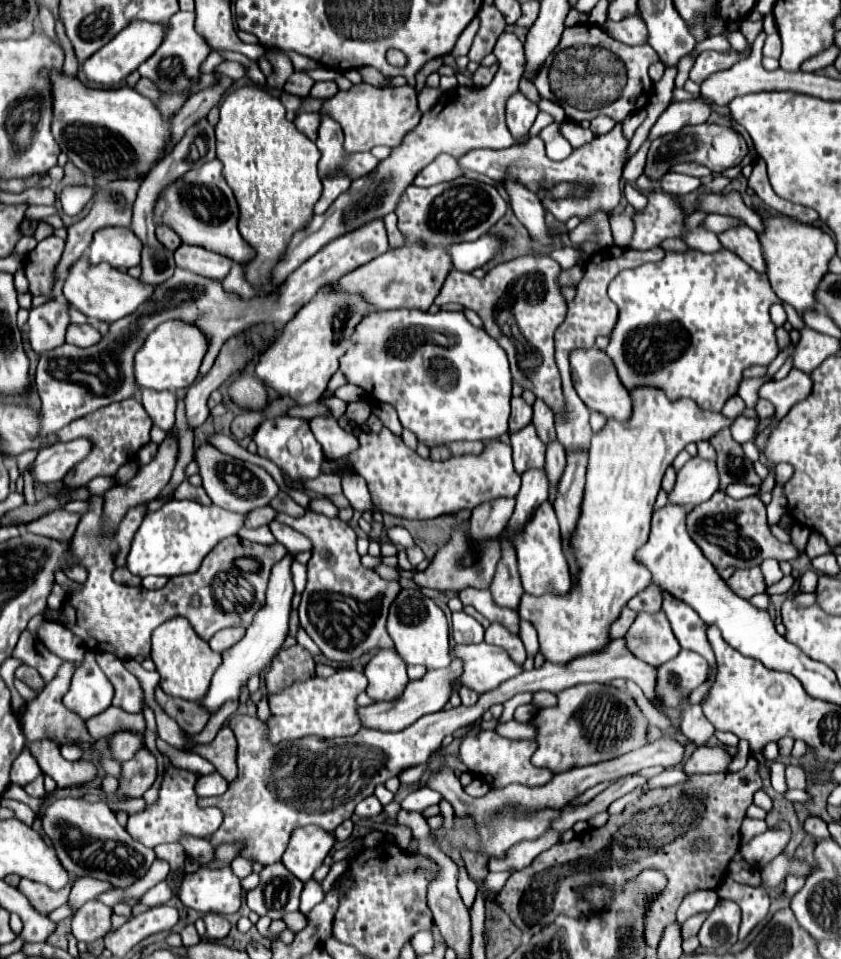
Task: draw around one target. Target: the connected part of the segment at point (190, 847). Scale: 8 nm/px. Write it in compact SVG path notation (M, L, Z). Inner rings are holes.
M184 836L184 840L178 840L178 844L184 846L186 854L198 862L210 862L214 858L214 848L208 846L206 838L194 838L194 836Z

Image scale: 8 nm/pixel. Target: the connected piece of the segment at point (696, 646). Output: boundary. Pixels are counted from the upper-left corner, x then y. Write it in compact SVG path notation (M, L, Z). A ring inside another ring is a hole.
M662 594L662 598L664 598L662 610L664 610L680 646L686 650L698 652L700 656L706 658L708 666L714 668L716 666L714 652L706 638L708 624L704 624L704 620L700 620L700 616L688 604L684 604L682 600L676 600L672 594Z

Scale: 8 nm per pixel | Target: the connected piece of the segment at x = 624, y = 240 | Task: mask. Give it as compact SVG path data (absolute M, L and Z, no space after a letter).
M628 204L620 214L612 214L610 216L610 228L612 228L612 238L614 244L618 246L626 246L632 240L632 232L634 232L634 224L632 224L632 216L634 216L633 206Z

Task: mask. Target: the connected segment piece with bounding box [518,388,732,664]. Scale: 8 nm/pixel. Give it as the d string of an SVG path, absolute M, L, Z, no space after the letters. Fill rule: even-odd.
M632 388L632 416L628 424L620 424L618 420L608 418L606 426L592 436L592 448L588 458L588 474L584 486L584 500L580 504L580 524L572 538L568 538L574 558L578 562L578 572L572 574L572 588L564 596L552 596L552 592L544 592L544 596L528 596L526 592L520 598L520 618L528 620L540 640L540 654L544 660L552 660L554 664L568 664L576 656L584 656L586 652L598 652L608 646L608 628L620 616L622 606L638 592L642 592L650 584L650 572L634 560L636 550L648 540L650 532L650 516L660 490L660 480L664 470L680 450L688 442L700 442L712 438L718 430L728 428L732 420L724 418L718 412L700 410L696 402L690 398L668 400L662 388Z

